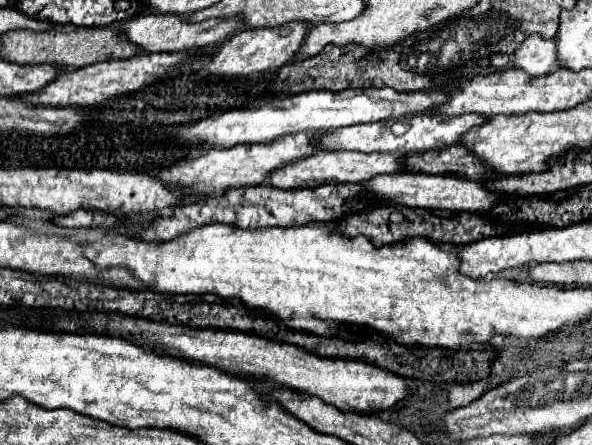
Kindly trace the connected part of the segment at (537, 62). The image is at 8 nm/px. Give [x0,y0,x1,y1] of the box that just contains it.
[513,35,559,75]

